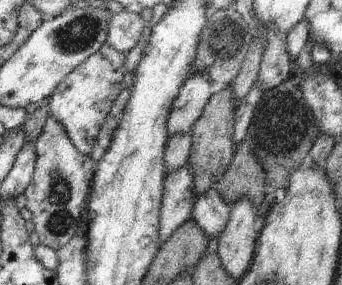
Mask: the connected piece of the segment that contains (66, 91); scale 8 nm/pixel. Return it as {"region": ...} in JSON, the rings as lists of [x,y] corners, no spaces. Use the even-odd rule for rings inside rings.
{"region":[[[106,44],[82,64],[79,64],[59,84],[53,95],[48,99],[49,115],[63,126],[69,141],[78,149],[79,153],[89,155],[93,142],[99,130],[109,115],[115,100],[121,91],[121,82],[124,78],[124,63],[126,56],[117,53],[109,44]]]}

